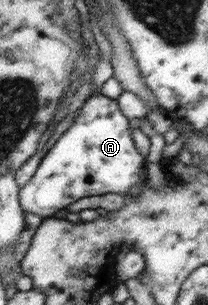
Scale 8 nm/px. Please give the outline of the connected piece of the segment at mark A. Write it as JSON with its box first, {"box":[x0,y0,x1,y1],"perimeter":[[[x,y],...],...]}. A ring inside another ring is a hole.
{"box":[19,94,147,219],"perimeter":[[[102,94],[87,98],[78,117],[46,152],[30,181],[19,189],[23,212],[45,219],[86,196],[114,192],[124,197],[139,192],[147,184],[146,159],[136,149],[128,124],[116,99]]]}

